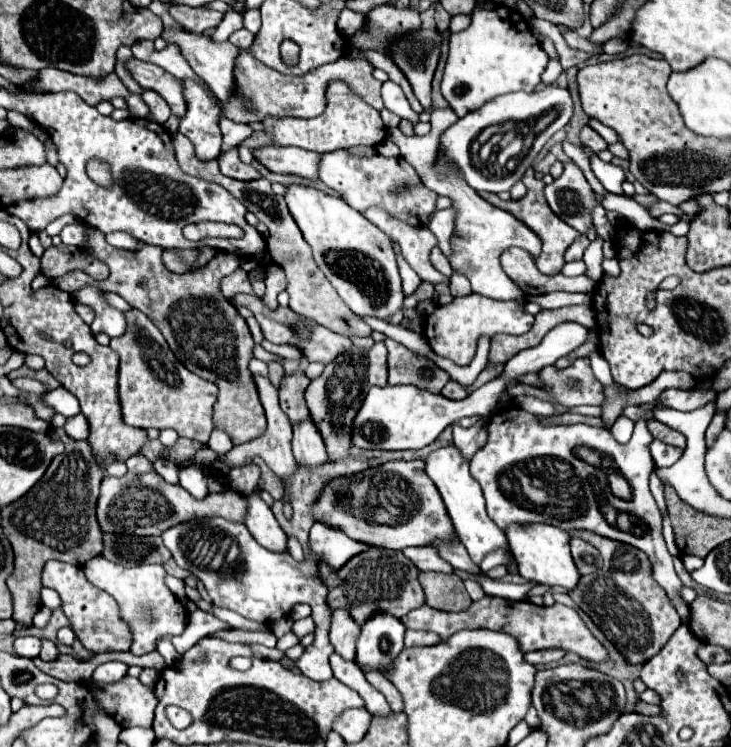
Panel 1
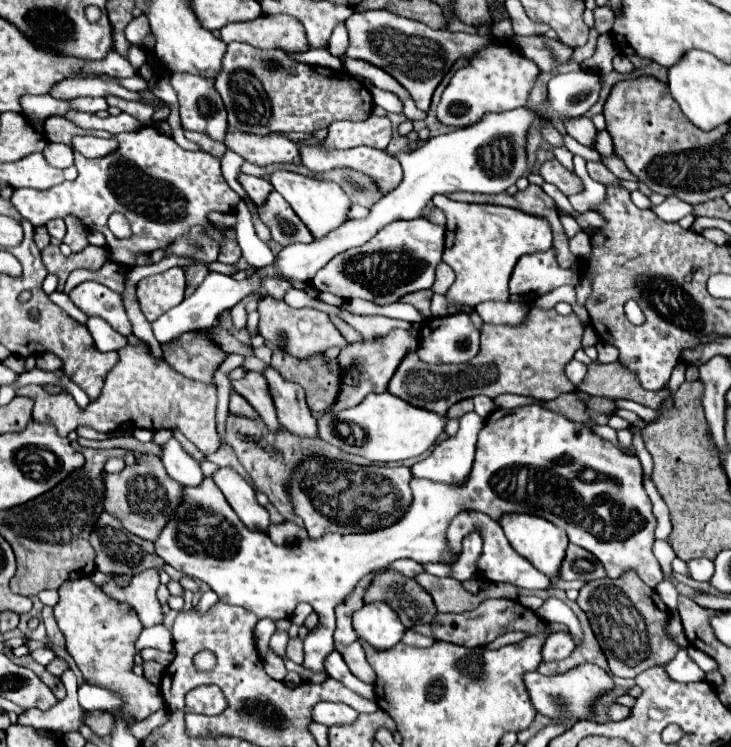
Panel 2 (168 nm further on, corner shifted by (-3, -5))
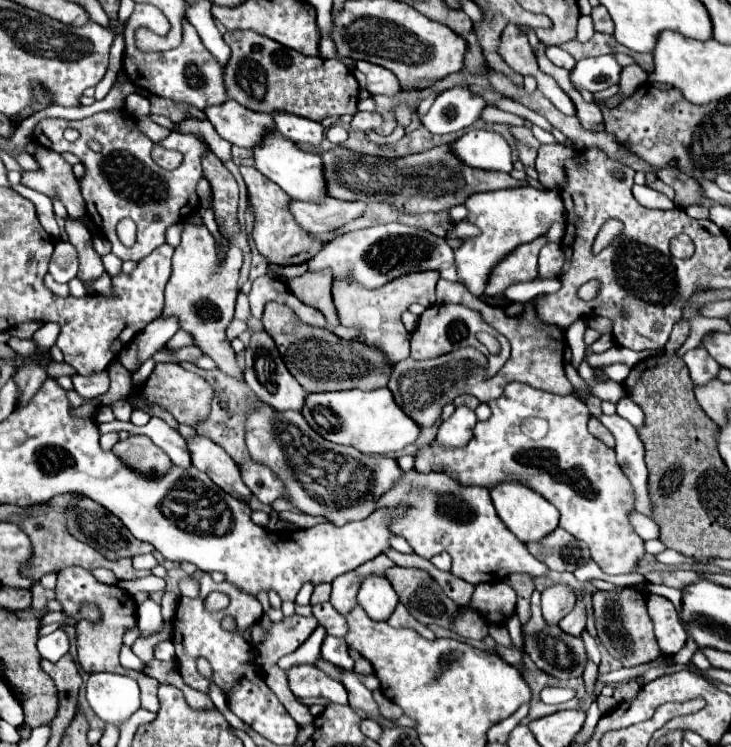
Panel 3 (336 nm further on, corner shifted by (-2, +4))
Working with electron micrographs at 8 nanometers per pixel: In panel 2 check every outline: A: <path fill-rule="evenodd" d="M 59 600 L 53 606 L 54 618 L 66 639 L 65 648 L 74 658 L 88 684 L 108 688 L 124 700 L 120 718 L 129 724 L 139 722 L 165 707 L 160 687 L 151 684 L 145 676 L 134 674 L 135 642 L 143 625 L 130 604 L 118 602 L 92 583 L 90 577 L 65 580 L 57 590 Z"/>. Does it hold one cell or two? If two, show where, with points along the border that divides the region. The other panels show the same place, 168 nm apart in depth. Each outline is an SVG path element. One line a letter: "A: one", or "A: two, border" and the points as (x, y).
A: one

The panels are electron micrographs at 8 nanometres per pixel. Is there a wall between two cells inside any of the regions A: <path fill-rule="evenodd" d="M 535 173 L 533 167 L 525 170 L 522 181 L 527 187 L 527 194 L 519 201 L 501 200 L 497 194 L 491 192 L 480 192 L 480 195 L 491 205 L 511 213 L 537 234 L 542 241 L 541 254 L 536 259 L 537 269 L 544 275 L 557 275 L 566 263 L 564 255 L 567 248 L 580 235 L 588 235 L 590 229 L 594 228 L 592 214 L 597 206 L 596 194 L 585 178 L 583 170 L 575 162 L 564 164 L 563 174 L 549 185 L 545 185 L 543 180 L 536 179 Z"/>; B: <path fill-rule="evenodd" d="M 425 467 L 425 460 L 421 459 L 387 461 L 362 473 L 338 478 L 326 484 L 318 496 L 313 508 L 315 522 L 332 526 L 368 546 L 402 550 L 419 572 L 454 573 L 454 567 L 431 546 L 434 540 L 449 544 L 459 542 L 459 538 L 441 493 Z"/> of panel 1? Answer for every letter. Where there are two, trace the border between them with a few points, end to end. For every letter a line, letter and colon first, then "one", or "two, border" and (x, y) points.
A: two, border (545, 185), (543, 193), (548, 206), (564, 222), (582, 234)
B: two, border (430, 545), (409, 545), (402, 550)

